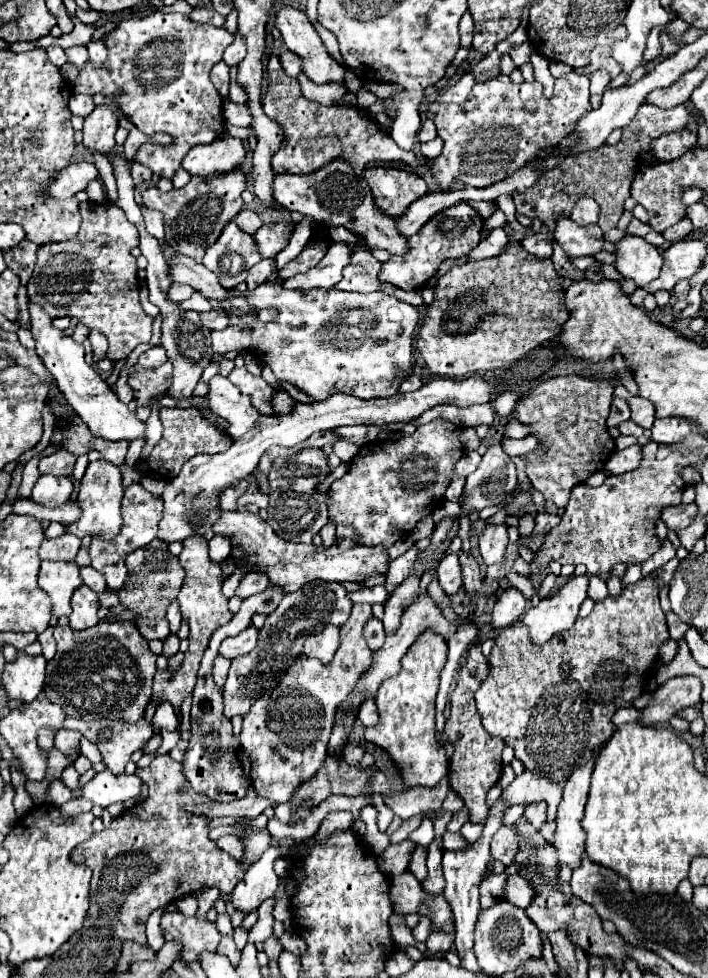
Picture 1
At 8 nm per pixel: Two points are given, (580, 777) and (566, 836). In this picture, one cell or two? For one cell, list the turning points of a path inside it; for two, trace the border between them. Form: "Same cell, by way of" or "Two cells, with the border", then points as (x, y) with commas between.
Same cell, by way of (572, 807)

